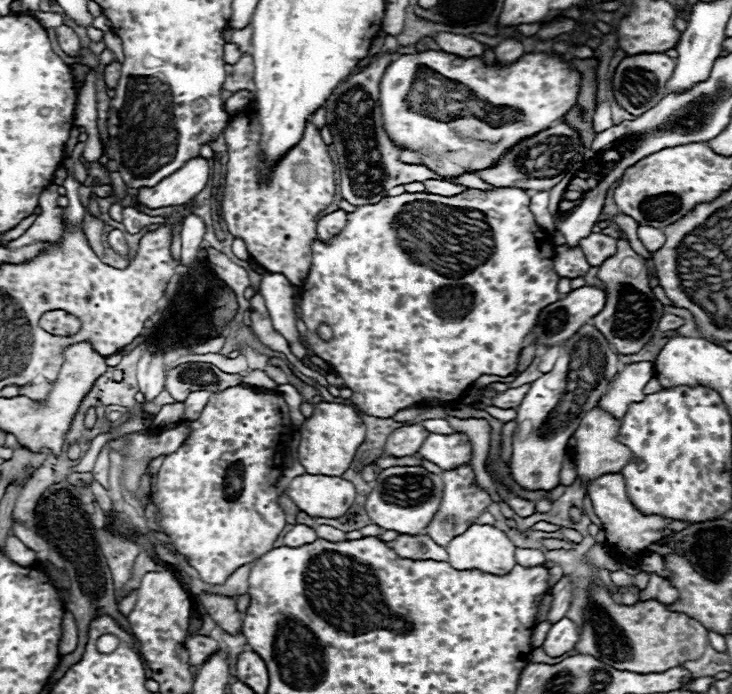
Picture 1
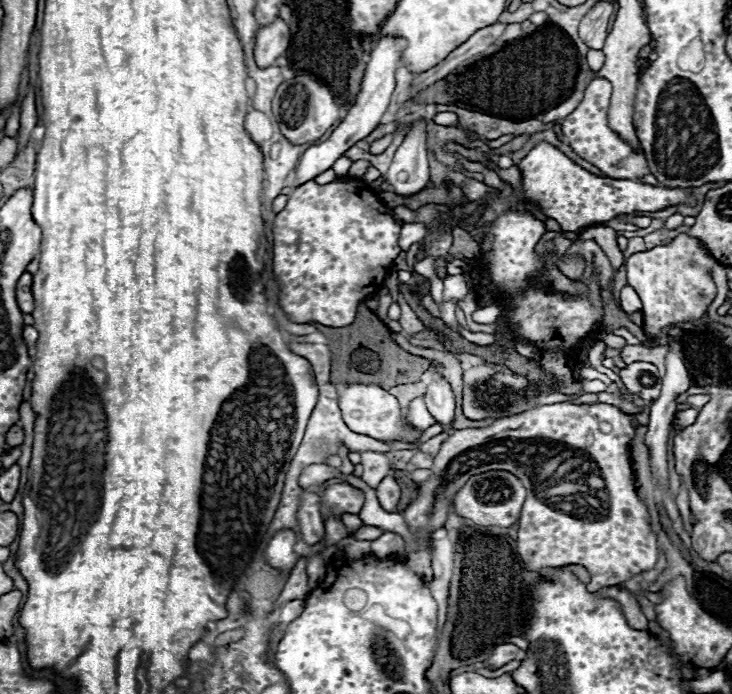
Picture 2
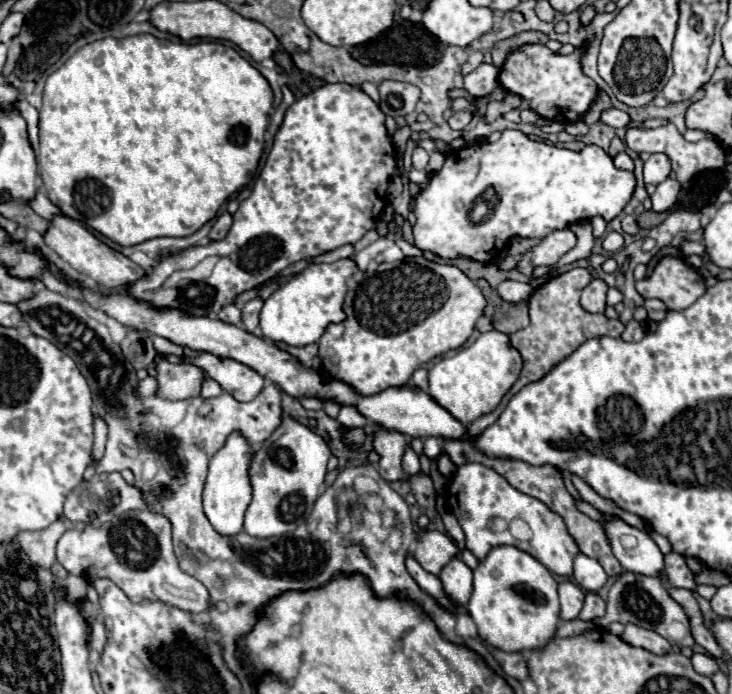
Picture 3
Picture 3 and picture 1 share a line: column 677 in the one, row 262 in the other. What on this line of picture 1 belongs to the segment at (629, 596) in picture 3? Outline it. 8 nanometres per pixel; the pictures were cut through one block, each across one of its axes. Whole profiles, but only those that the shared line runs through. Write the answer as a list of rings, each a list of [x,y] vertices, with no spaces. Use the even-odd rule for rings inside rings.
[[[626,240],[616,242],[616,254],[598,266],[598,280],[602,280],[606,292],[604,308],[592,318],[592,324],[600,328],[604,338],[614,344],[622,354],[638,352],[654,334],[662,312],[662,302],[658,302],[648,286],[646,260],[636,254]]]

